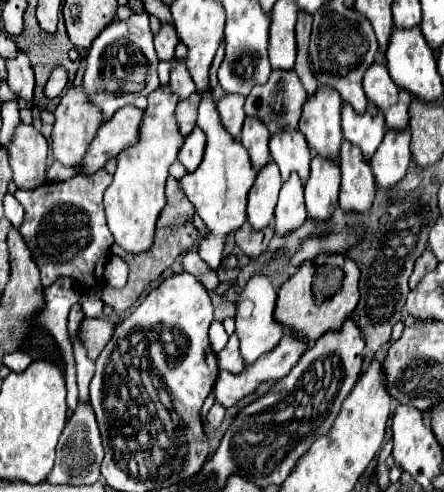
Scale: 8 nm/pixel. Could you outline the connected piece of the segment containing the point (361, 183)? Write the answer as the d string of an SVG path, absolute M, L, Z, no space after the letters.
M347 140L341 144L339 154L341 166L341 190L339 190L339 208L349 214L369 214L375 196L375 180L369 164L361 160L361 152L353 148Z

